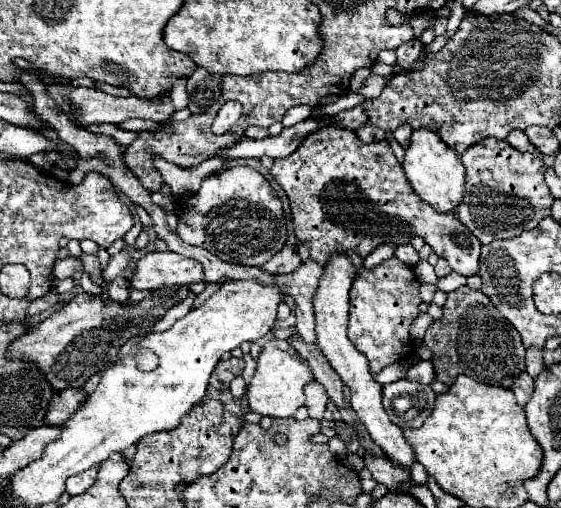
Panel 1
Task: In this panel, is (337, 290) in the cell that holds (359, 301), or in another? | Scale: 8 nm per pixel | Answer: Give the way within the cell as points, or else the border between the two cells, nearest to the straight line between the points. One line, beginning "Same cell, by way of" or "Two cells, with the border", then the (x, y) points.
Two cells, with the border (356, 271), (352, 287), (349, 291), (347, 335), (350, 342), (356, 347), (356, 350), (359, 350), (366, 356), (370, 372), (375, 376)

